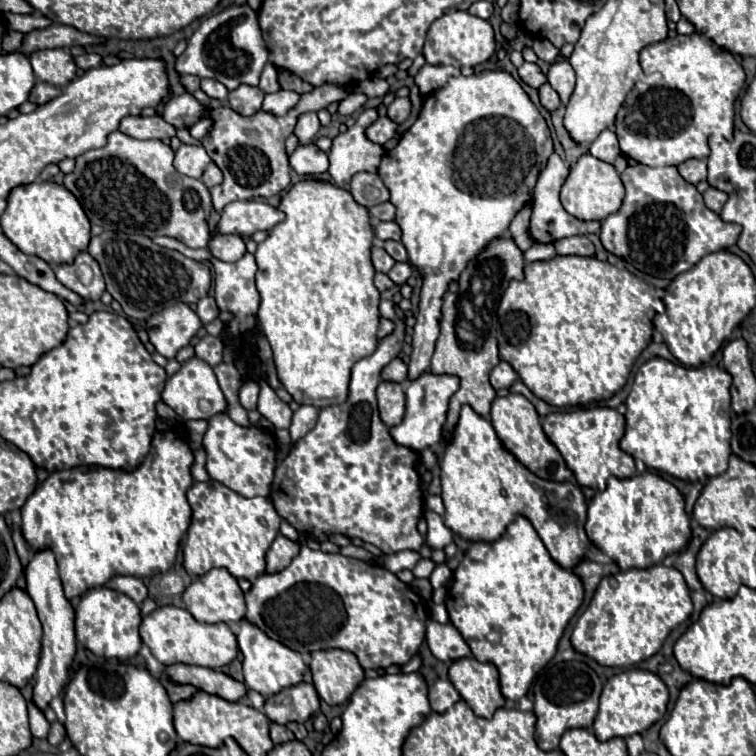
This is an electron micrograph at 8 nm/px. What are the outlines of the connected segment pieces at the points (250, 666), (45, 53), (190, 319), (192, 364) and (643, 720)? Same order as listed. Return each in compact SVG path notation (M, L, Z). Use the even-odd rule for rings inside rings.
M247 618L239 620L239 634L237 634L239 650L243 652L243 674L245 674L245 684L263 694L265 698L281 692L283 688L295 686L303 680L303 674L307 670L307 664L303 662L301 654L287 648L285 644L269 638L261 628L251 624Z
M63 48L35 50L29 54L29 62L35 70L35 76L53 86L67 86L77 72L73 56Z
M187 304L169 306L147 320L147 334L151 344L169 360L177 354L177 350L189 344L199 328L201 320Z
M197 356L189 358L187 362L183 362L183 364L181 364L181 370L165 382L163 400L165 400L165 402L177 412L177 416L183 418L183 420L211 418L211 416L215 416L215 414L225 412L225 408L227 408L227 400L225 400L223 392L221 392L221 388L219 388L219 382L217 382L217 378L215 378L213 368L211 368L205 360L201 360L201 358L197 358Z
M631 668L621 674L615 674L607 680L601 692L599 712L593 722L593 734L599 740L609 740L613 736L627 738L631 734L641 734L651 724L655 724L665 716L667 702L669 702L669 690L657 674L641 668Z

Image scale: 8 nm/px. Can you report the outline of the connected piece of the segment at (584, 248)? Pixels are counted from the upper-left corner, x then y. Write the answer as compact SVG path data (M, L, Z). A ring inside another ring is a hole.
M569 236L555 240L553 246L557 248L557 254L577 254L577 256L593 256L595 246L587 236Z

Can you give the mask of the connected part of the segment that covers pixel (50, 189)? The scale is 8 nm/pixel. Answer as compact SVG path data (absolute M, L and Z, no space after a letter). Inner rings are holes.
M31 182L15 186L7 196L7 208L1 214L3 234L25 254L33 254L47 264L71 264L75 256L87 250L91 224L79 200L55 182Z

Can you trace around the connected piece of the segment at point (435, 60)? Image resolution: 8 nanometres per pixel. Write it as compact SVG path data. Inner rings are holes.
M447 12L445 16L437 18L429 32L427 32L427 42L423 48L423 56L429 64L437 66L455 66L455 68L465 68L465 66L477 66L485 60L491 58L495 52L495 38L493 38L493 28L489 20L481 20L469 12Z

